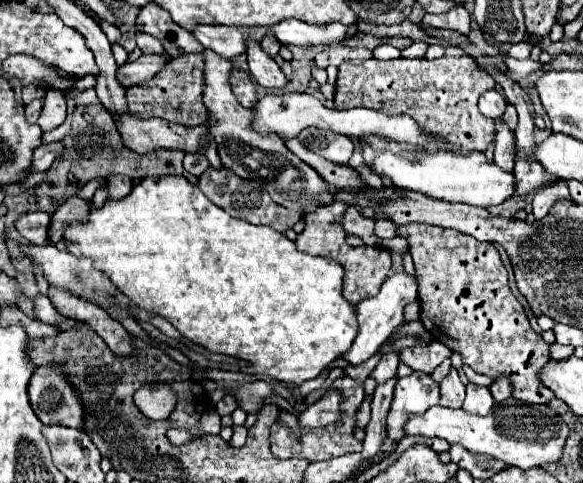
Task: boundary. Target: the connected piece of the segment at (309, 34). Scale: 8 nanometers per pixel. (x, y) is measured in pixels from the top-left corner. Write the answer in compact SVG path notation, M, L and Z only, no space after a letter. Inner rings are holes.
M284 19L278 25L272 25L272 33L276 33L276 39L282 45L298 45L298 47L330 45L346 41L350 25L338 21L328 25L310 25L298 19Z

